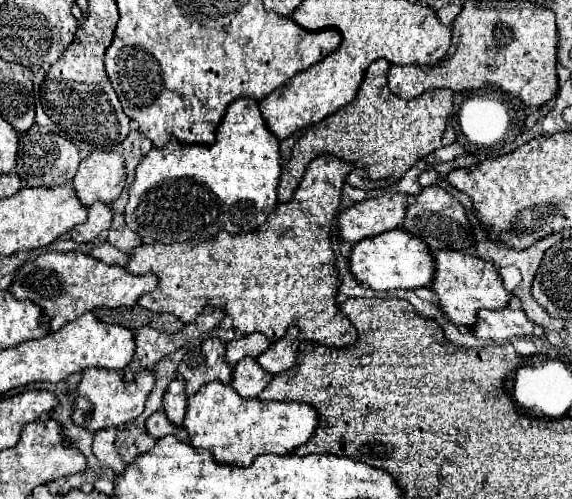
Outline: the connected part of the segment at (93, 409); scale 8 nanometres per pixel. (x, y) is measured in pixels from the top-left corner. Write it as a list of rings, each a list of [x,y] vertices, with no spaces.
[[[88,368],[88,370],[84,370],[82,382],[78,386],[78,396],[82,400],[86,400],[88,404],[78,404],[78,396],[76,396],[72,420],[88,430],[102,430],[108,426],[124,426],[142,414],[144,402],[146,402],[148,394],[152,392],[154,382],[156,382],[156,376],[150,370],[140,370],[136,374],[134,382],[124,382],[120,372],[116,372],[116,370]]]

